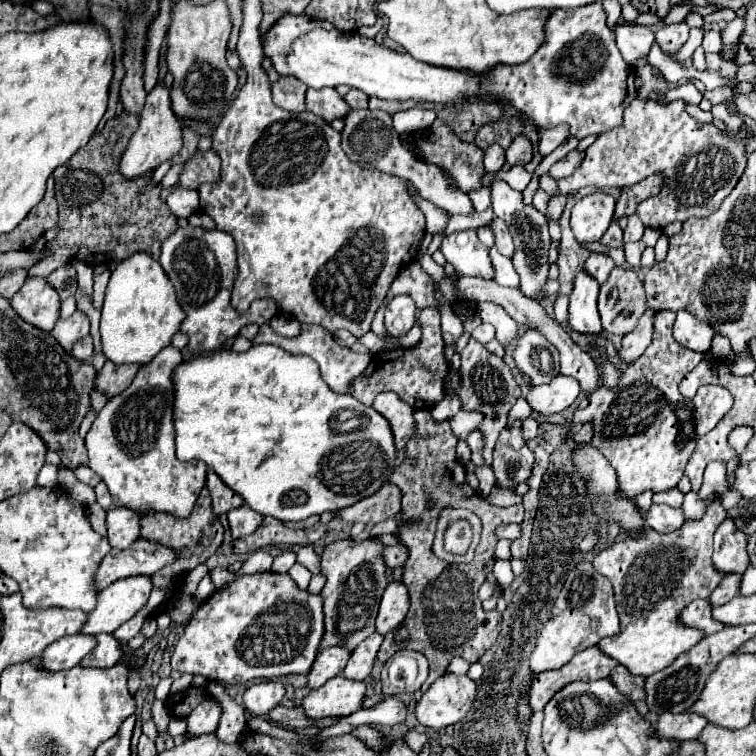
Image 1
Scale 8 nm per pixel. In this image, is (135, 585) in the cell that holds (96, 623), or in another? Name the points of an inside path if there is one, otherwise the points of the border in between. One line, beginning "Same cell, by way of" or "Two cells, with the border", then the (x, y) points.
Same cell, by way of (104, 614)

